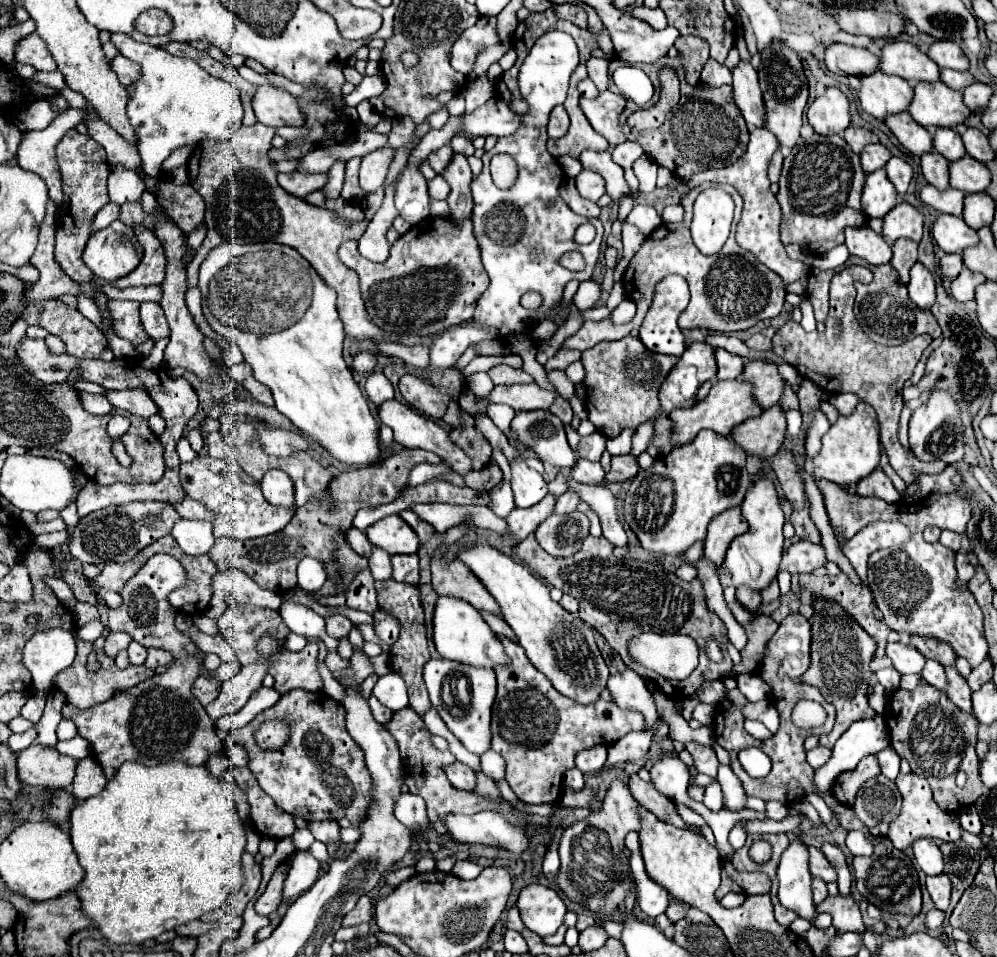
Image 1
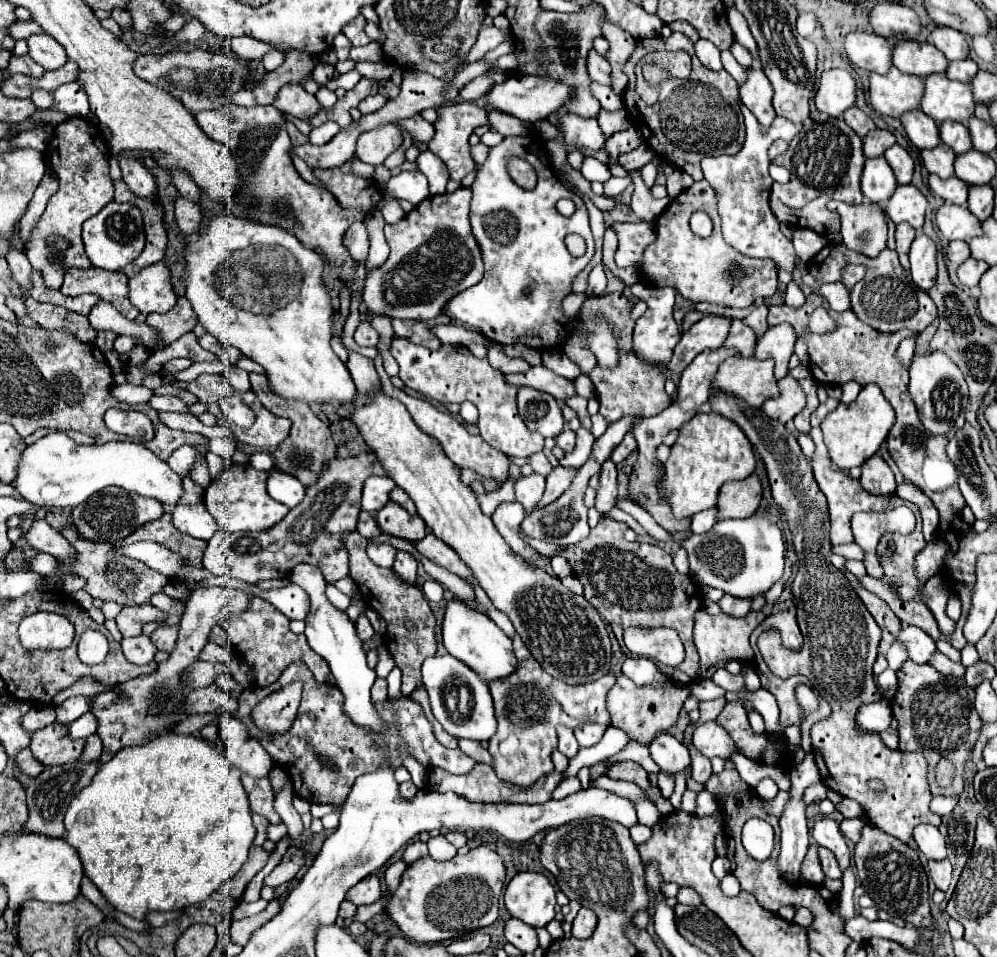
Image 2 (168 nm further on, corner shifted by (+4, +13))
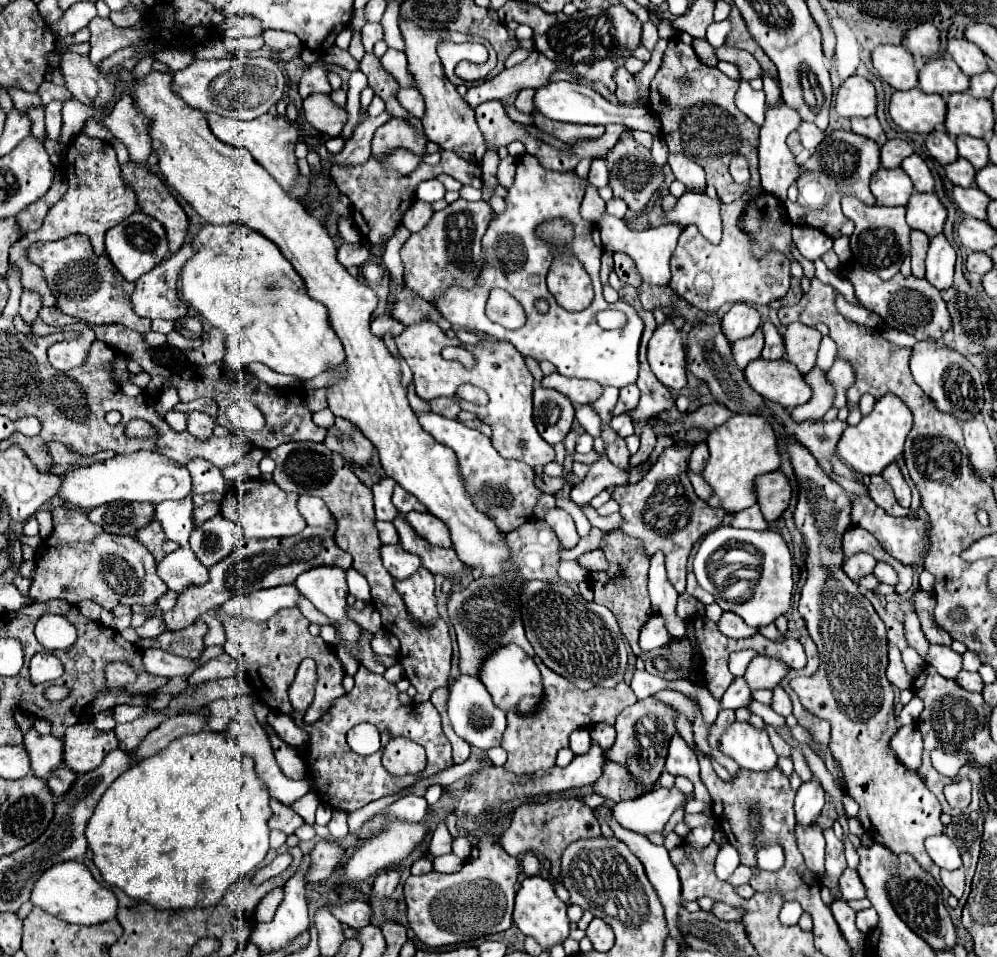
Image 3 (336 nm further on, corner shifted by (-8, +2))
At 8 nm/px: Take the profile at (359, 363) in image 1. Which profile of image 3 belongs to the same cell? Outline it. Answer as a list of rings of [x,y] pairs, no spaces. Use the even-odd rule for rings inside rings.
[[[380,316],[380,318],[376,318],[374,322],[372,322],[372,334],[374,336],[378,336],[378,338],[382,338],[384,334],[392,334],[394,338],[400,334],[404,330],[404,326],[400,324],[400,322],[396,322],[394,318],[390,318],[390,316]]]

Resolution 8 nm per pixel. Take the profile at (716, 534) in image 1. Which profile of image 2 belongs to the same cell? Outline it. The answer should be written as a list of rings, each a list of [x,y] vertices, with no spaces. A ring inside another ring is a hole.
[[[756,473],[740,481],[728,481],[718,495],[718,519],[742,519],[756,513],[762,501],[762,481]]]

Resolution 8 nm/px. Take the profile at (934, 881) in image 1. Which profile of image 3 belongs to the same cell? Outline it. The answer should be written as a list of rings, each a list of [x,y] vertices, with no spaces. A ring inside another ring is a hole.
[[[958,868],[958,870],[940,870],[940,878],[942,878],[942,884],[950,890],[952,896],[956,898],[962,898],[962,892],[964,892],[964,868]]]

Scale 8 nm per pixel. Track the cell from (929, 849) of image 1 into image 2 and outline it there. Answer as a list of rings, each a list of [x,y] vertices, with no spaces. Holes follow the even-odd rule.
[[[918,825],[914,829],[914,841],[928,859],[944,859],[946,857],[946,841],[944,841],[942,833],[938,831],[938,827]]]

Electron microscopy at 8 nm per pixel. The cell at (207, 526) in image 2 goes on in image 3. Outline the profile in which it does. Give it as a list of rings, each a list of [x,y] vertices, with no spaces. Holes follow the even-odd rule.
[[[218,514],[196,526],[196,530],[190,534],[190,546],[204,566],[212,566],[220,562],[220,558],[226,558],[240,538],[240,526]]]

